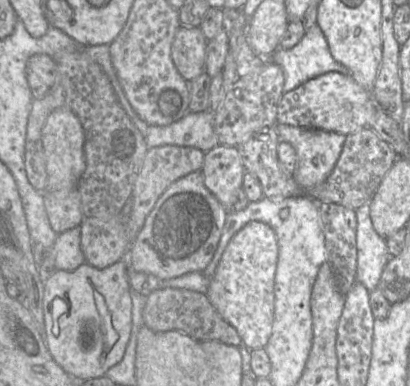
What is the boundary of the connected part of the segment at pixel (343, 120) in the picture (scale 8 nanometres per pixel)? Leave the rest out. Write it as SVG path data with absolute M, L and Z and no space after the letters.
M349 71L348 74L328 72L284 93L278 105L277 123L349 135L362 128L370 127L378 108L380 106L371 92L360 86Z

